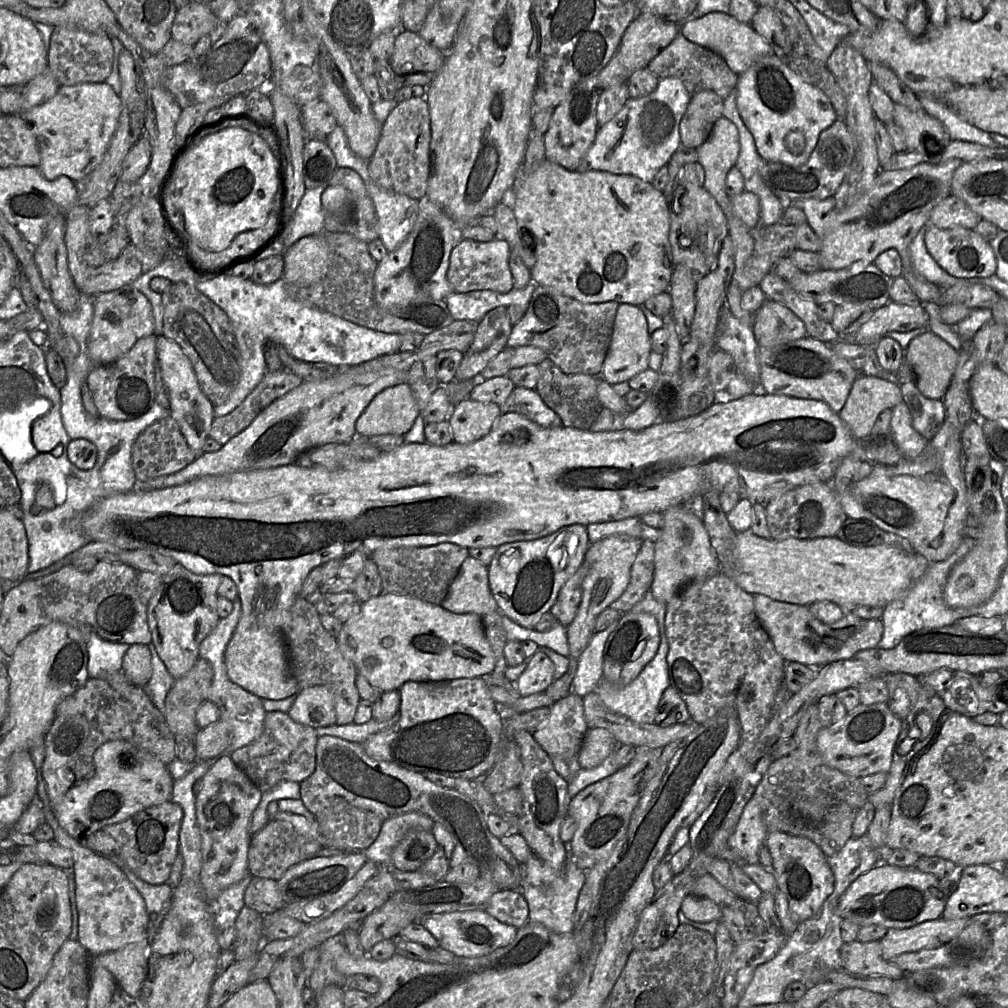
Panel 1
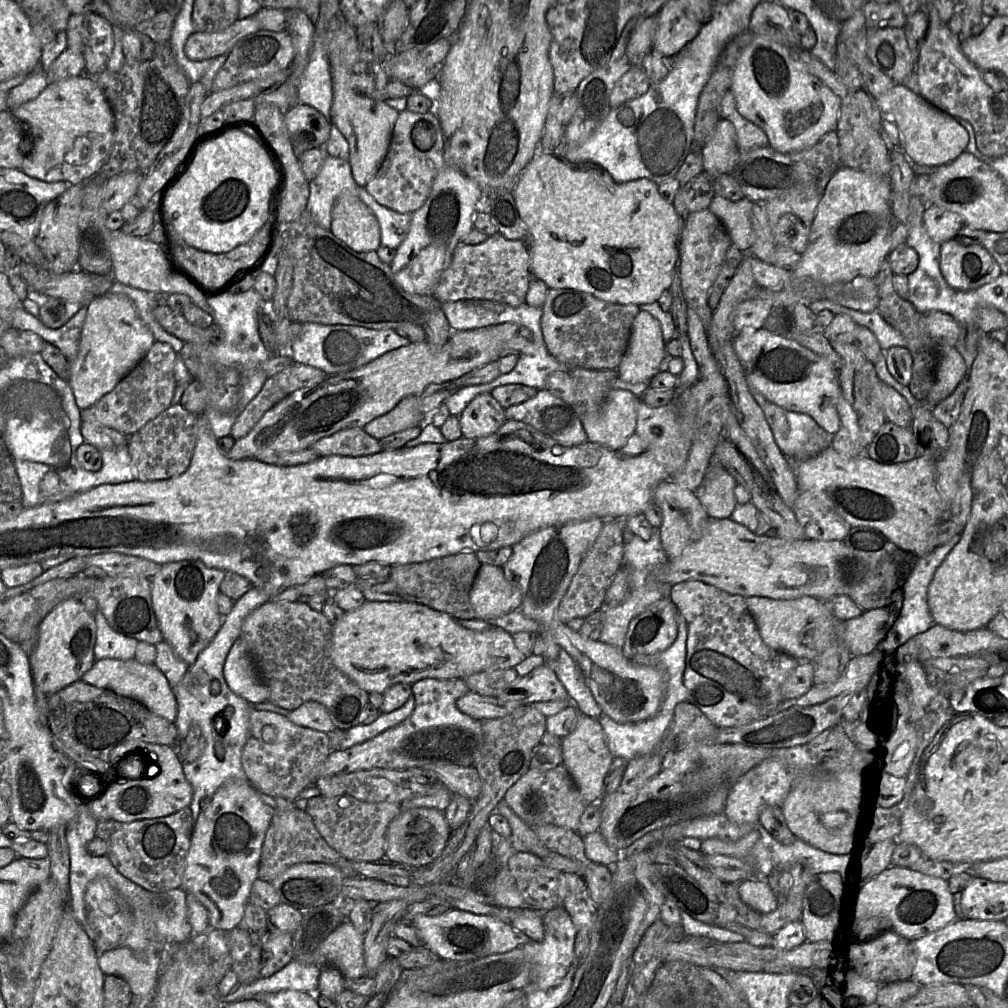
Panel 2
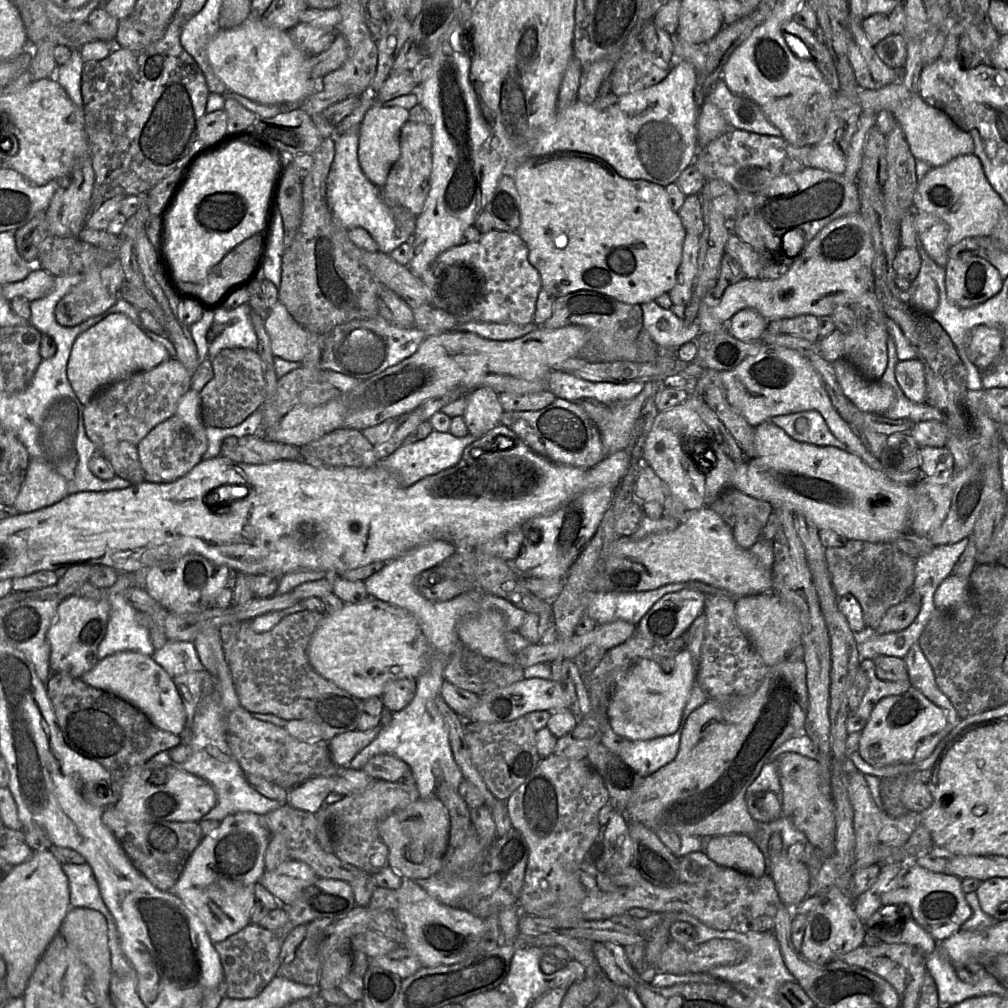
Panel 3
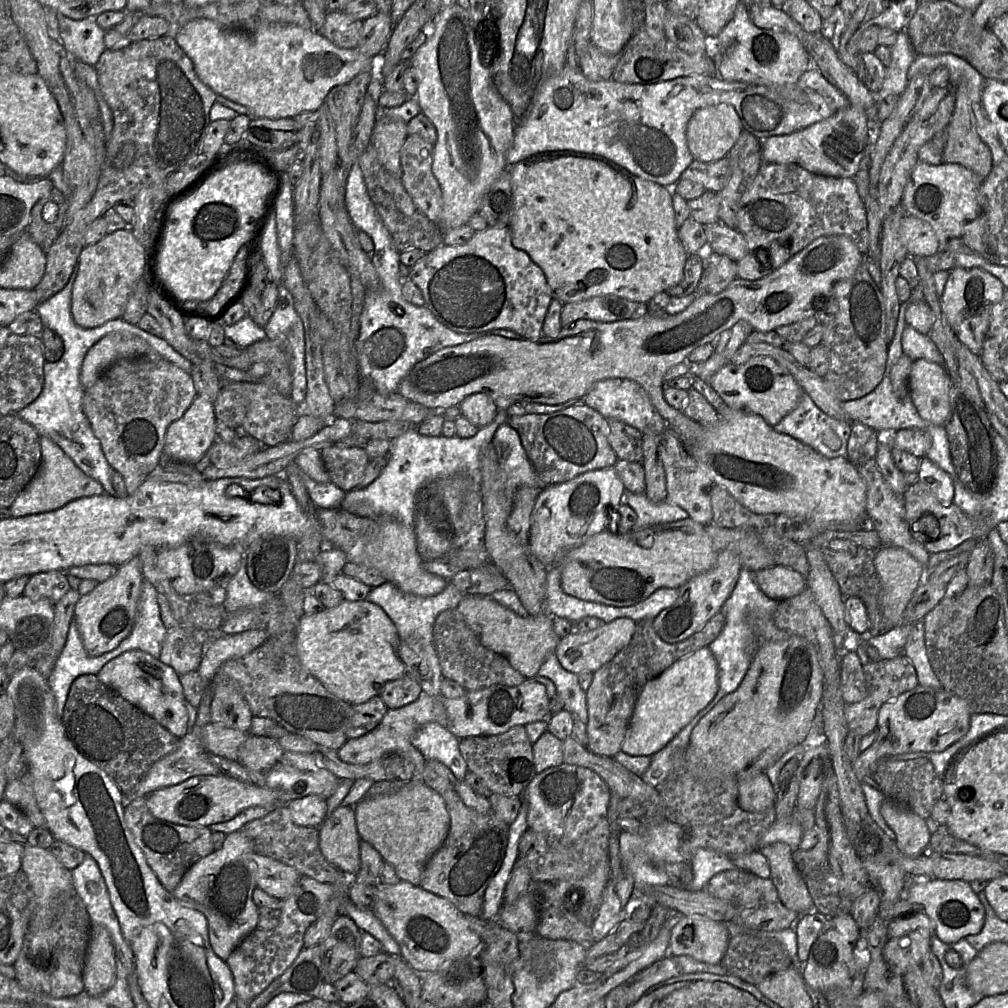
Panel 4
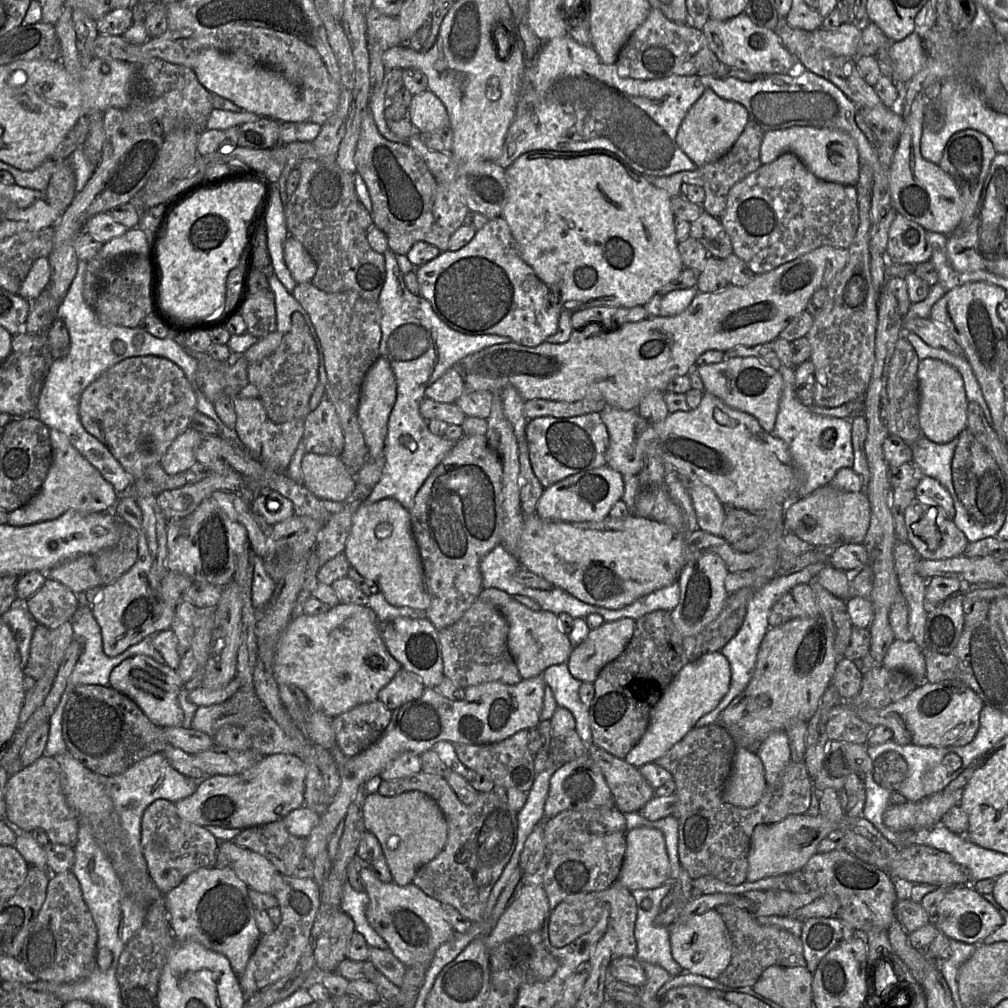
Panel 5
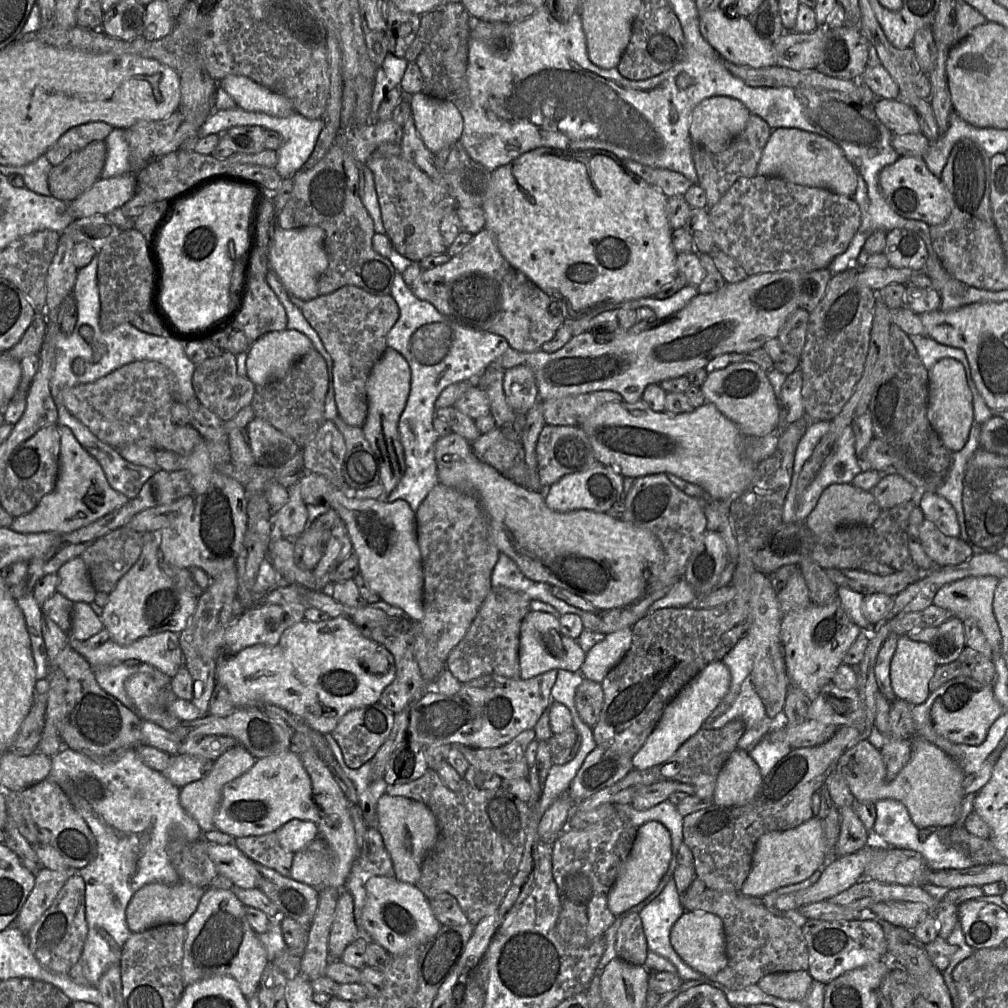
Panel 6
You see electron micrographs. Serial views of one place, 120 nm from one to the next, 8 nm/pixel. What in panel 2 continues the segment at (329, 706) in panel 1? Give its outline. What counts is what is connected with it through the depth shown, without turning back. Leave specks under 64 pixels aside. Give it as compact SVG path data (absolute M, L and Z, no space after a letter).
M308 701L289 713L288 719L293 724L330 734L336 730L327 709L320 703Z

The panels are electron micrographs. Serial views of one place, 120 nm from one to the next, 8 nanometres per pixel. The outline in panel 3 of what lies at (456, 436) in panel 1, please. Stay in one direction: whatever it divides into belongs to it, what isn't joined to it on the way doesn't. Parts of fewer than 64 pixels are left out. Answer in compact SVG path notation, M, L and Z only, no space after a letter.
M480 387L466 394L467 405L463 414L469 434L480 438L501 423L501 417L505 412L499 394L490 387Z

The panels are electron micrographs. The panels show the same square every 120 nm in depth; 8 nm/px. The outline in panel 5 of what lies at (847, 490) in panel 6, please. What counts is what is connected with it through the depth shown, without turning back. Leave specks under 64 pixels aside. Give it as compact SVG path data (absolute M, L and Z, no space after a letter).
M826 484L805 498L791 502L784 512L785 531L813 546L837 546L862 543L871 518L865 492L848 492Z

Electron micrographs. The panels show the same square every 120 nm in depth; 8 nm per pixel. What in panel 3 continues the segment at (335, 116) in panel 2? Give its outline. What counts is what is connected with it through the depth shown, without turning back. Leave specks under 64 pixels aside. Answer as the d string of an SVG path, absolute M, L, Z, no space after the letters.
M375 104L364 115L359 126L358 159L366 177L380 189L400 156L400 131L409 120L409 110L402 107L383 107Z

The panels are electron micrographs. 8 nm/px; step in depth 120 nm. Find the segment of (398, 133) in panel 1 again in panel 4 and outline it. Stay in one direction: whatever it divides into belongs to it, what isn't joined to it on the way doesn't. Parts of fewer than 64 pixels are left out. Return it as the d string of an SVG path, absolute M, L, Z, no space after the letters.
M408 135L401 150L401 181L419 211L440 222L442 192L432 172L434 145L417 135Z

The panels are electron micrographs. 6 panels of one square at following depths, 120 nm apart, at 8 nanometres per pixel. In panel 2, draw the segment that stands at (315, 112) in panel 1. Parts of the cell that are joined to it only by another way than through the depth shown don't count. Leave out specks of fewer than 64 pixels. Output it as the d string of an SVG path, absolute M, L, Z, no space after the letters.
M298 103L283 115L284 125L297 157L312 148L323 148L332 123L317 109Z

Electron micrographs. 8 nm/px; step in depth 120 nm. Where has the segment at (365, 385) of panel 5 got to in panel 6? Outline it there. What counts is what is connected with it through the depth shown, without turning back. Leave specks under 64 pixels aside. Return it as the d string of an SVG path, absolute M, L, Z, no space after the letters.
M387 347L372 368L366 382L368 411L362 426L365 438L380 464L381 483L386 495L398 485L406 470L404 449L401 444L398 423L411 389L411 369L402 354Z

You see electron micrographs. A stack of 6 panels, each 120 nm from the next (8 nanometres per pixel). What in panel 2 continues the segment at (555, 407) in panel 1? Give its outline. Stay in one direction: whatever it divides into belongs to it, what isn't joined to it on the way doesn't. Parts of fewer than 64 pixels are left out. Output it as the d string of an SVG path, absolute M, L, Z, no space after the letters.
M567 368L551 373L545 390L573 408L582 421L588 441L619 451L636 431L636 408L640 398L630 391L614 389L615 379L618 379L616 370Z

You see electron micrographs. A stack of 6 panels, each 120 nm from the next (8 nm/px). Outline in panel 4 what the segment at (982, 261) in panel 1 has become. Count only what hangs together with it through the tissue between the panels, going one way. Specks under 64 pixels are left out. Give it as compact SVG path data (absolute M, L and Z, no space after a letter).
M954 267L941 296L941 313L954 331L958 340L973 354L980 354L986 338L993 307L1001 301L1005 288L1003 284L982 268Z

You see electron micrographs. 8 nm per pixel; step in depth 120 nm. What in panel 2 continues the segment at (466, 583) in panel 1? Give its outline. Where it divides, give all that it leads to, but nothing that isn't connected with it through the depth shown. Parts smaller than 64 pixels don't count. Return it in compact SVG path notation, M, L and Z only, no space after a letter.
M481 564L470 591L470 603L475 613L474 619L490 620L503 616L519 609L521 602L522 595L519 588L505 577L501 566Z

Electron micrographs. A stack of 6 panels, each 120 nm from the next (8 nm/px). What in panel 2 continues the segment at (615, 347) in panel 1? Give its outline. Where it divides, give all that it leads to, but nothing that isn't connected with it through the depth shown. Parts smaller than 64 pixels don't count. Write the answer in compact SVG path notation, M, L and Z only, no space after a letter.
M640 310L632 324L627 350L616 368L617 377L629 383L648 382L658 373L664 355L659 322Z

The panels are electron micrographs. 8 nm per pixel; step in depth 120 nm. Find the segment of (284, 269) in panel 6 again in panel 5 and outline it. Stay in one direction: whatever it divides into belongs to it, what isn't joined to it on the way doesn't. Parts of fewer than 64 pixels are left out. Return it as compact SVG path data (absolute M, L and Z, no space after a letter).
M289 235L283 250L286 266L295 282L297 284L311 282L317 271L317 264L303 244Z

